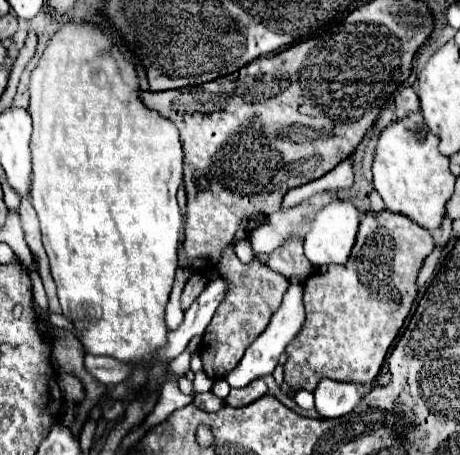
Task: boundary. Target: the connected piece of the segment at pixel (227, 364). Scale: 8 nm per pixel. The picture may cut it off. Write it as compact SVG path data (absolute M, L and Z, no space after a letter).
M243 226L239 228L239 232L235 234L231 246L227 246L223 250L223 256L217 264L217 271L221 276L229 278L229 292L225 296L225 300L221 302L221 306L217 308L211 324L207 326L203 340L199 344L199 356L203 360L203 370L209 378L219 380L223 378L229 370L233 370L239 360L243 358L245 350L249 348L251 342L255 342L255 338L267 328L273 312L281 306L283 294L289 286L289 280L285 276L279 276L277 272L271 272L271 268L267 268L267 264L259 262L257 258L251 264L241 264L234 252L235 244L243 238Z

